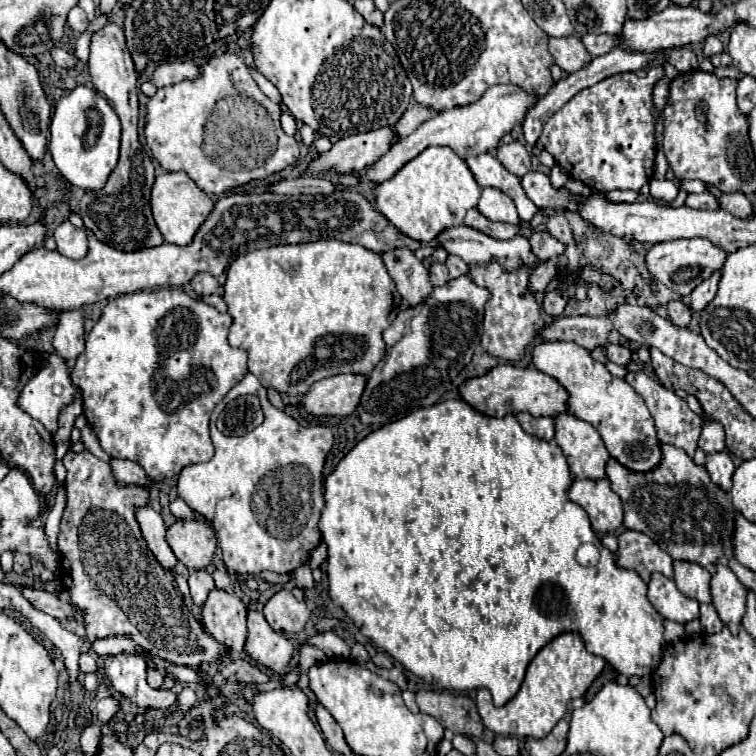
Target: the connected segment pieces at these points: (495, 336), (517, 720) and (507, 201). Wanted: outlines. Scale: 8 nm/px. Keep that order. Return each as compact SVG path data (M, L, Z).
M489 264L487 268L469 266L469 276L475 280L475 284L491 292L491 300L485 304L485 320L483 320L483 336L481 336L481 346L491 356L517 362L519 358L523 358L527 344L535 340L535 332L545 324L535 294L527 290L531 272L533 268L519 268L519 272L503 272L499 264Z
M563 632L555 636L549 644L545 644L537 656L531 660L525 680L519 692L501 708L495 708L491 700L491 692L481 688L477 692L477 708L483 720L483 726L493 730L497 736L515 736L515 738L543 738L547 736L553 726L563 718L567 710L567 702L573 698L581 698L591 682L603 670L605 660L587 652L585 642L575 632Z
M483 188L479 198L479 212L495 222L509 222L519 224L519 216L515 210L513 200L497 188Z

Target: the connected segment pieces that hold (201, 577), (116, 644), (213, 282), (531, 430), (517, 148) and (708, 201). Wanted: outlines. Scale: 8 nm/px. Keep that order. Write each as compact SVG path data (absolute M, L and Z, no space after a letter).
M195 570L191 576L189 576L189 588L191 588L191 598L197 606L201 606L209 592L215 588L215 582L213 582L213 576L207 572L207 570Z
M113 636L113 638L95 640L95 644L91 648L93 648L93 652L101 652L103 656L109 656L109 654L115 654L115 652L123 652L123 648L137 648L137 646L135 646L133 640Z
M199 272L193 280L191 280L191 288L197 292L197 296L209 296L219 288L217 278L213 278L207 272Z
M519 412L517 420L519 420L521 428L531 436L537 436L537 438L547 440L547 442L553 440L553 436L555 436L555 424L553 424L553 418L549 418L549 416L535 418L529 412Z
M521 142L503 144L497 148L499 162L515 176L525 176L531 170L531 152Z
M703 192L703 194L689 194L685 204L689 208L703 208L703 210L717 210L719 202L711 192Z

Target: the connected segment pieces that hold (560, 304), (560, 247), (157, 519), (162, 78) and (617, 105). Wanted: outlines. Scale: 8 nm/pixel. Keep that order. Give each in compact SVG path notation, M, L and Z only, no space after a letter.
M551 290L551 292L545 294L541 308L543 308L543 312L545 312L547 316L557 318L557 316L563 314L565 304L567 304L567 296L565 296L561 290Z
M533 232L529 236L529 240L531 240L531 246L533 246L535 256L541 262L547 262L549 258L555 258L561 252L565 252L565 244L561 244L559 240L555 240L549 232Z
M147 506L147 508L139 508L137 520L139 520L139 526L141 526L143 538L147 540L147 546L155 554L159 564L165 570L173 570L177 566L177 558L175 558L173 550L169 548L169 544L165 540L167 530L165 530L161 514L155 512L151 506Z
M161 62L155 66L149 82L153 82L157 88L177 84L185 78L195 78L199 74L197 66L193 62Z
M653 66L647 76L639 77L633 72L609 76L595 86L577 92L559 112L555 112L543 126L543 148L555 158L567 176L581 180L593 190L641 190L653 178L655 160L655 124L653 124L653 86L663 78L663 68Z

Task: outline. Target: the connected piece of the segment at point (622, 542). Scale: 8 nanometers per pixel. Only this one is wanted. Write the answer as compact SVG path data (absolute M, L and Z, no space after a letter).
M623 530L617 534L619 550L617 550L617 566L635 570L645 582L649 582L653 572L661 572L663 576L673 576L673 560L663 552L647 534L637 530Z

